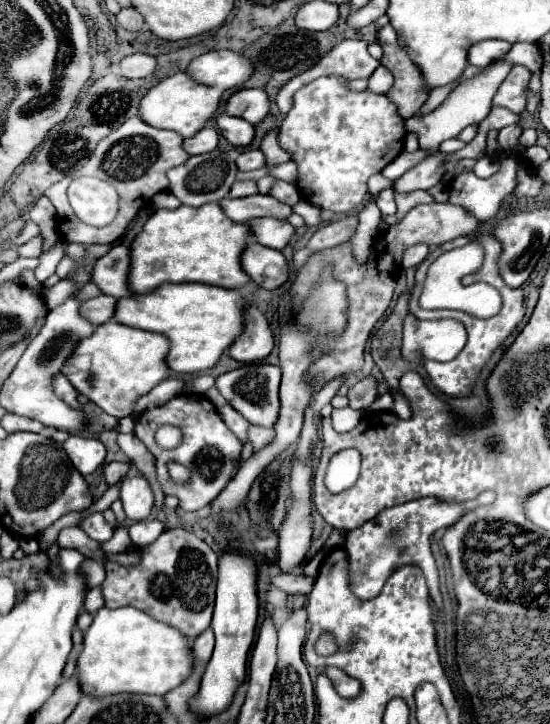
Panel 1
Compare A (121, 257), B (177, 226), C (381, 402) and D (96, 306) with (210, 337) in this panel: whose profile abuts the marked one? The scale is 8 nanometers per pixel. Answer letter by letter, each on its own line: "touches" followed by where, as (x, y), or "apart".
A: touches (125, 297)
B: touches (192, 282)
C: apart
D: touches (115, 309)

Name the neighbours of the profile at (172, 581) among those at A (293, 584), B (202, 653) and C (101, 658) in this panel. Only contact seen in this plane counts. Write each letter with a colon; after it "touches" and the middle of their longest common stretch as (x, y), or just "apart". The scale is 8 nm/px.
A: apart
B: touches (200, 633)
C: touches (152, 616)

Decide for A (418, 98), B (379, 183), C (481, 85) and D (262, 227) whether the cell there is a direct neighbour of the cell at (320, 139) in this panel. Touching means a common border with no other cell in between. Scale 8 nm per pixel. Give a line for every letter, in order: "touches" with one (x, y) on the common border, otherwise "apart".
A: touches (396, 106)
B: touches (368, 179)
C: touches (404, 126)
D: apart

